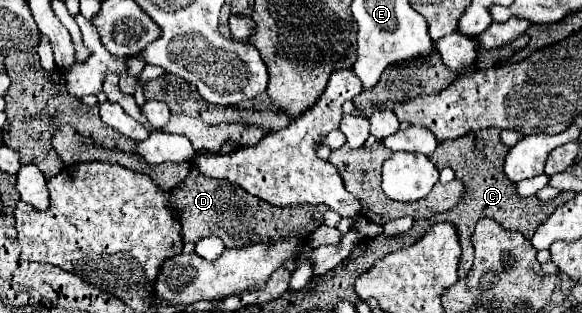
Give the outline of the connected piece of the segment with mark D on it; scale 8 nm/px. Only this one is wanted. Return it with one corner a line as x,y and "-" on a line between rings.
190,162
190,174
170,192
170,208
176,212
180,222
180,234
184,242
196,244
206,236
218,236
226,244
226,248
244,248
254,242
274,242
284,236
298,236
308,242
310,234
322,224
324,206
290,206
280,208
258,200
252,194
246,194
240,186
232,182
222,182
214,178
206,178
198,172
194,162

